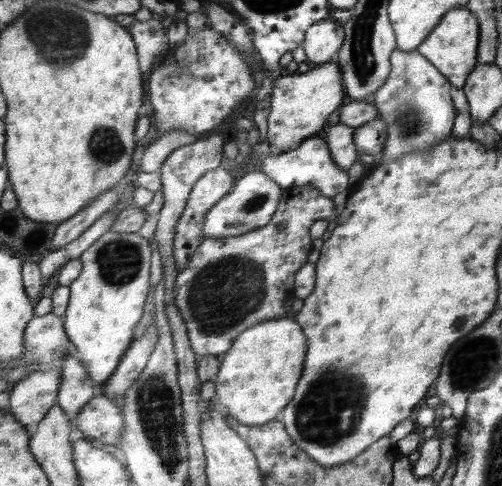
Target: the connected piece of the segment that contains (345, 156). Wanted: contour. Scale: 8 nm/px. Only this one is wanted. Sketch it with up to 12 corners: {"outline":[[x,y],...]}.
{"outline":[[334,124],[327,132],[331,156],[348,172],[356,164],[354,128]]}

